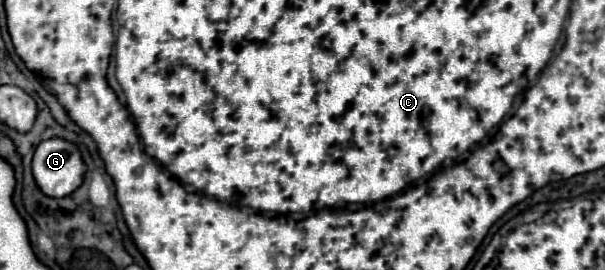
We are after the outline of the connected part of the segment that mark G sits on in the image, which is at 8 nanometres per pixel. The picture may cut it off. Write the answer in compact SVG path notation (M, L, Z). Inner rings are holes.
M51 138L37 146L31 172L45 196L63 198L81 186L85 164L75 144L61 138Z

